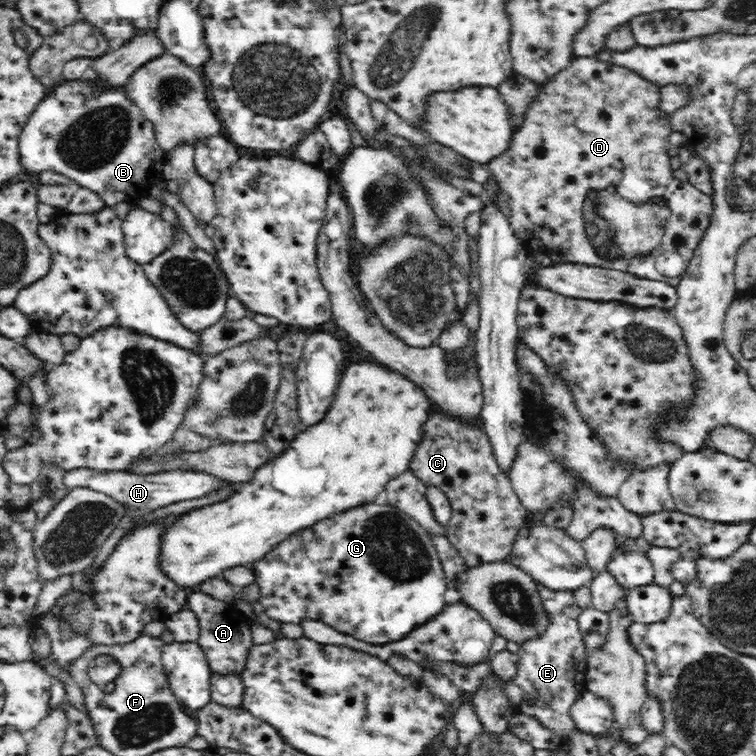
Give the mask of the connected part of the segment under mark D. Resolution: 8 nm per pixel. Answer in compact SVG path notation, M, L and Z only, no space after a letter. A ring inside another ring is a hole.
M598 54L592 56L575 55L570 66L563 68L547 83L544 94L540 94L536 102L528 109L524 126L513 133L508 141L508 146L490 162L490 169L500 183L502 198L506 200L511 208L509 223L515 231L515 235L520 239L521 245L528 253L544 254L544 256L549 256L556 264L599 266L636 274L636 276L642 278L663 279L677 285L684 278L700 242L703 241L704 234L711 228L711 219L715 213L715 198L711 194L698 189L696 185L692 184L692 181L682 182L674 176L674 168L672 168L672 162L670 162L670 150L673 147L670 136L674 134L675 126L672 125L672 114L662 109L663 86L659 82L644 77L643 74L632 68L600 58ZM589 189L594 189L592 196L590 196L590 202L594 205L593 210L599 216L598 221L595 222L599 232L593 237L588 237L585 233L585 226L588 222L582 221L581 212L583 200Z

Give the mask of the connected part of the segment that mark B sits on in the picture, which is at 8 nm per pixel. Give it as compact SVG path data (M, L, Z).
M84 80L63 81L58 84L50 96L45 96L45 98L36 105L36 108L30 113L28 120L19 132L17 140L17 159L24 178L31 174L38 174L48 170L54 171L68 177L74 187L80 186L82 188L93 190L96 194L100 195L100 198L104 201L106 206L111 207L120 204L120 202L130 202L131 200L141 197L145 194L145 191L148 190L148 186L152 186L152 184L157 184L162 181L162 166L164 166L166 151L160 146L160 143L158 143L154 130L154 123L152 123L152 121L149 121L142 113L128 114L126 112L128 108L132 108L132 103L132 101L126 98L122 89L93 90L89 81Z

